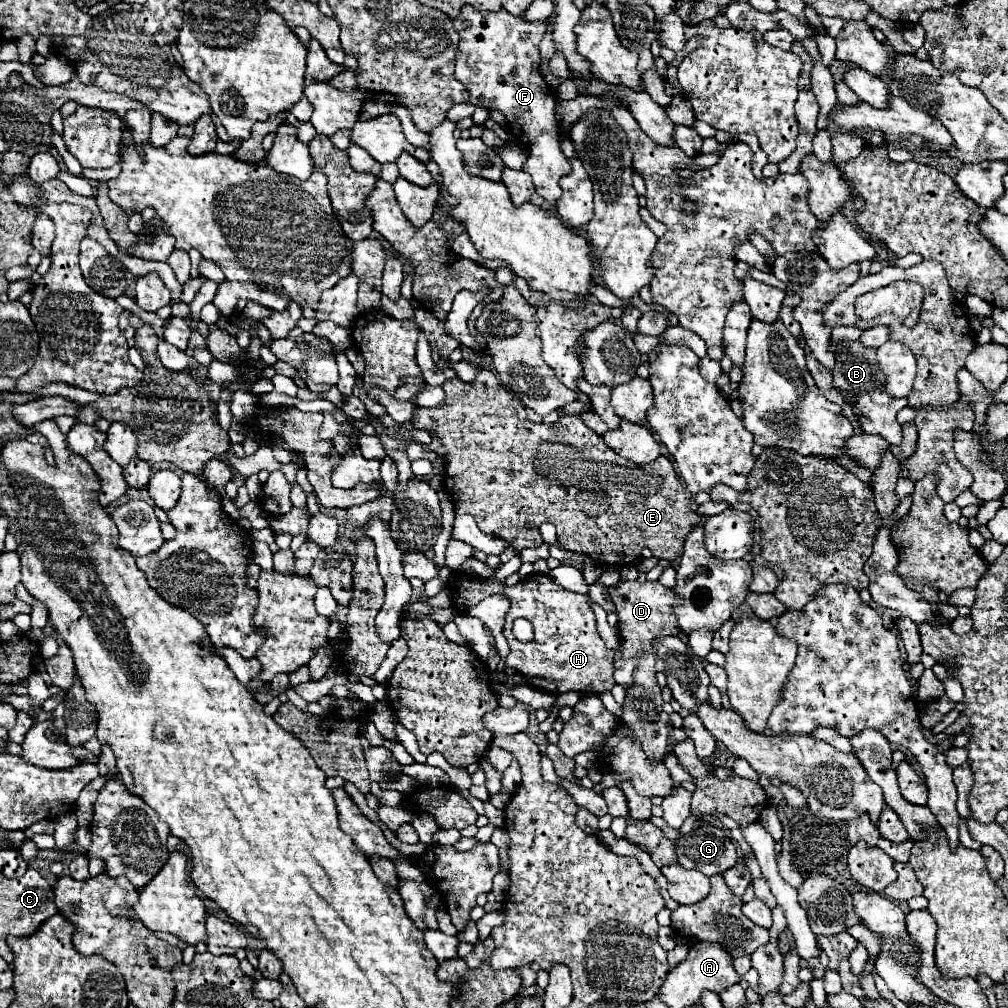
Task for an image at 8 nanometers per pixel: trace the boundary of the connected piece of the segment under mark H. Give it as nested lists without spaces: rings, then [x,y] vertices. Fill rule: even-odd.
[[[454,570],[452,582],[446,584],[446,588],[450,590],[452,606],[458,612],[468,610],[496,592],[508,594],[512,604],[504,624],[504,634],[510,644],[508,666],[516,668],[524,676],[528,686],[536,686],[538,690],[544,690],[548,694],[562,694],[568,690],[576,690],[582,694],[598,694],[612,690],[612,686],[616,684],[612,682],[614,652],[606,650],[604,640],[598,636],[594,610],[590,608],[586,596],[562,588],[546,574],[530,574],[514,586],[504,586],[496,580],[484,582],[480,576]],[[516,618],[526,618],[532,622],[536,634],[532,642],[524,644],[514,638],[512,622]]]

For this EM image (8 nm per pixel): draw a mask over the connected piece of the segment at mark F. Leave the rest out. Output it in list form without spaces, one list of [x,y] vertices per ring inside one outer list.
[[[464,6],[460,16],[454,20],[454,28],[460,34],[460,44],[458,44],[458,54],[456,54],[456,80],[460,80],[468,94],[470,94],[470,104],[474,106],[484,106],[488,110],[500,110],[506,120],[508,120],[508,132],[514,134],[518,142],[522,142],[528,150],[530,156],[524,164],[524,172],[532,176],[532,182],[536,186],[536,192],[548,200],[556,202],[560,198],[560,186],[558,180],[570,172],[570,162],[560,150],[558,142],[558,122],[556,122],[556,96],[554,90],[544,82],[544,76],[540,74],[540,40],[542,34],[546,32],[546,22],[528,22],[518,16],[512,16],[506,10],[500,12],[478,12],[472,6]]]

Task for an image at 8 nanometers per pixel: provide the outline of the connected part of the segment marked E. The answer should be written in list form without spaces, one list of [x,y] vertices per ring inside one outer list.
[[[480,368],[478,370],[478,376],[474,382],[466,384],[462,382],[460,378],[452,378],[452,380],[446,380],[442,384],[444,392],[446,392],[446,398],[444,402],[438,406],[438,408],[414,408],[414,414],[412,414],[412,424],[416,430],[426,430],[430,432],[430,436],[436,436],[440,438],[442,446],[446,448],[446,454],[444,454],[444,460],[446,460],[446,476],[444,476],[444,486],[450,494],[450,500],[454,504],[454,512],[456,514],[472,514],[478,522],[478,528],[484,532],[484,534],[492,534],[492,536],[498,536],[502,540],[506,540],[510,546],[514,546],[518,552],[524,550],[524,548],[536,548],[542,544],[542,538],[540,538],[540,532],[538,532],[538,526],[542,522],[552,522],[556,526],[556,534],[558,534],[558,544],[566,550],[574,550],[574,552],[580,552],[580,554],[588,554],[594,562],[598,564],[608,564],[608,566],[628,566],[628,564],[634,564],[642,550],[644,548],[650,548],[652,556],[654,558],[664,558],[664,560],[678,560],[680,554],[682,554],[682,546],[684,546],[684,540],[688,536],[688,532],[692,530],[692,524],[698,524],[700,522],[700,514],[696,514],[690,506],[690,498],[672,466],[672,462],[668,458],[658,458],[654,460],[652,464],[648,466],[636,466],[632,464],[632,460],[624,460],[620,458],[612,448],[606,446],[606,442],[602,440],[602,436],[594,434],[590,428],[586,428],[586,424],[580,420],[580,416],[562,416],[556,424],[534,424],[528,420],[526,416],[526,408],[522,406],[522,402],[518,402],[518,398],[514,398],[496,378],[494,372],[490,370],[484,370]]]

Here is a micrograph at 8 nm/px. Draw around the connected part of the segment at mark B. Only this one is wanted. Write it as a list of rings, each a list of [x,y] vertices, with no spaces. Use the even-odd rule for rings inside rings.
[[[842,340],[838,346],[830,342],[830,352],[836,356],[836,366],[830,370],[832,386],[840,390],[848,404],[852,404],[852,414],[860,422],[864,434],[876,434],[882,436],[888,444],[900,444],[902,426],[898,424],[896,414],[906,406],[906,398],[892,398],[884,390],[884,372],[876,362],[876,350],[862,346],[860,340]],[[838,346],[842,346],[840,352]]]

